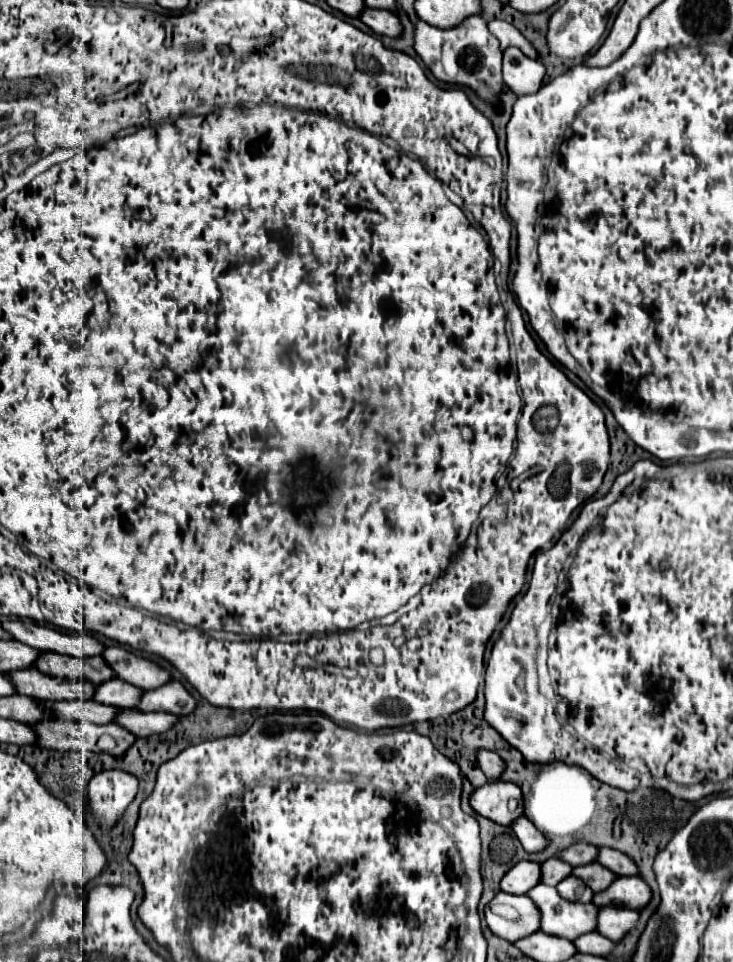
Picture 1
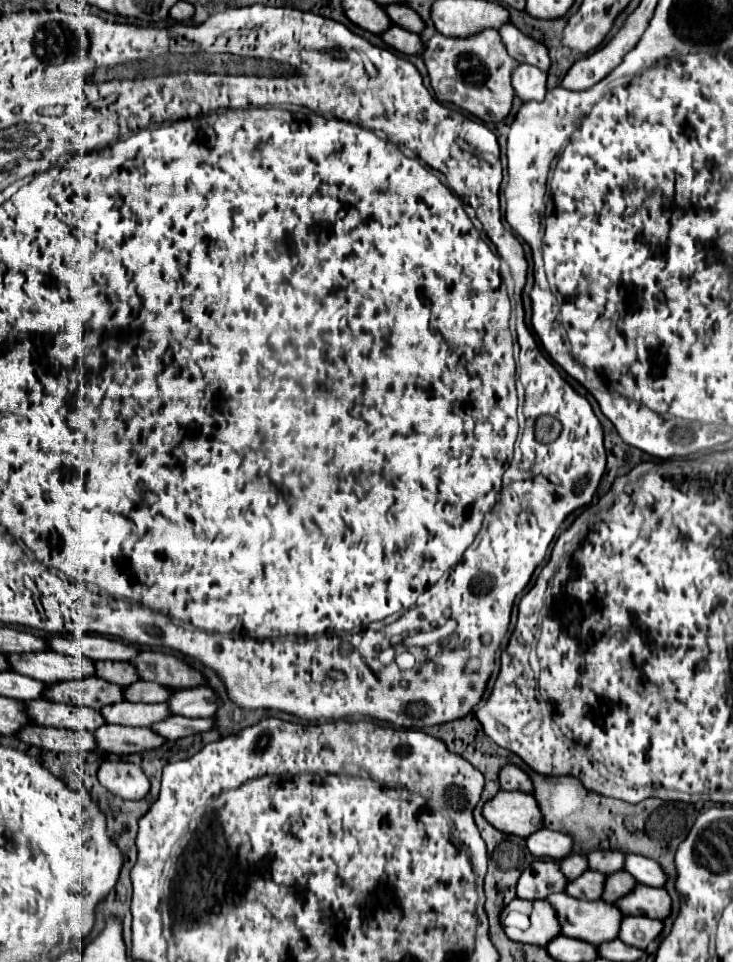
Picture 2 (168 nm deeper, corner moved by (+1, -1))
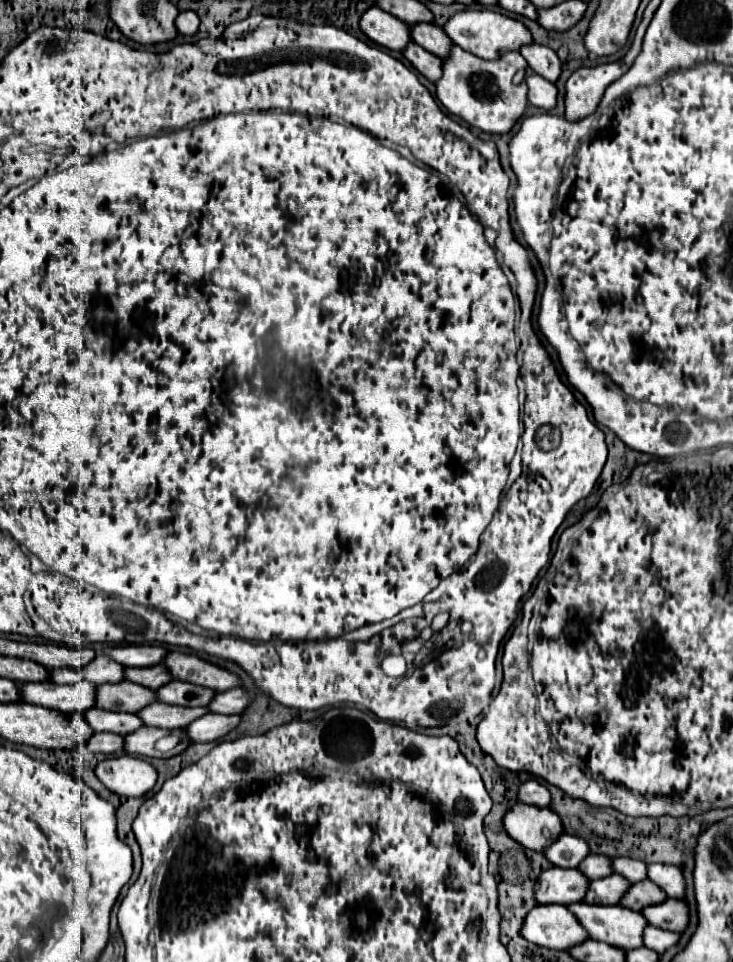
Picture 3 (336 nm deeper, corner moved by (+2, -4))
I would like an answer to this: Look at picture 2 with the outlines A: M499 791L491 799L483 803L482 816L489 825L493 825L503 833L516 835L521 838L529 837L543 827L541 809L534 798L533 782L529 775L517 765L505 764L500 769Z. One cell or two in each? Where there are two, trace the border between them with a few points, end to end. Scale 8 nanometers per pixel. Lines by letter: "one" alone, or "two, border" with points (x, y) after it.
A: two, border (499, 790), (524, 790), (531, 794)

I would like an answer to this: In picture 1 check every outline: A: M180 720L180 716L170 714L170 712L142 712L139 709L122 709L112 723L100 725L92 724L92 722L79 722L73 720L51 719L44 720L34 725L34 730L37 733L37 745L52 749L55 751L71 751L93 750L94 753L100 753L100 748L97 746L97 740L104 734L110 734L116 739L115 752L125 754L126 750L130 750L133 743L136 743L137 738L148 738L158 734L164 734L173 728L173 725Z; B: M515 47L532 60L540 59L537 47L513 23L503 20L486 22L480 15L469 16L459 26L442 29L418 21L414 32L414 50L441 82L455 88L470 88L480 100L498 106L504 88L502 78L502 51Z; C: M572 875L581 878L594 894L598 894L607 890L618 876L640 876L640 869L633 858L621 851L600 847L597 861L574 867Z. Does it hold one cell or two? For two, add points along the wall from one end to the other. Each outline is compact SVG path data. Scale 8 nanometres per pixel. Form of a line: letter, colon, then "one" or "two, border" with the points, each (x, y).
A: two, border (113, 722), (122, 725), (137, 737)
B: two, border (488, 22), (487, 27), (496, 38), (502, 50)
C: two, border (595, 861), (608, 867), (617, 876)

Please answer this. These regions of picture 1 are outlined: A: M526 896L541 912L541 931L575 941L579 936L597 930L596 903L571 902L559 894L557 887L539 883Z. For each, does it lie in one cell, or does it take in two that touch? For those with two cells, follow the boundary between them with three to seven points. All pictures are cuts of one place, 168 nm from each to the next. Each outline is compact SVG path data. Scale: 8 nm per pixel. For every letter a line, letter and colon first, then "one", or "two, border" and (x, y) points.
A: one

